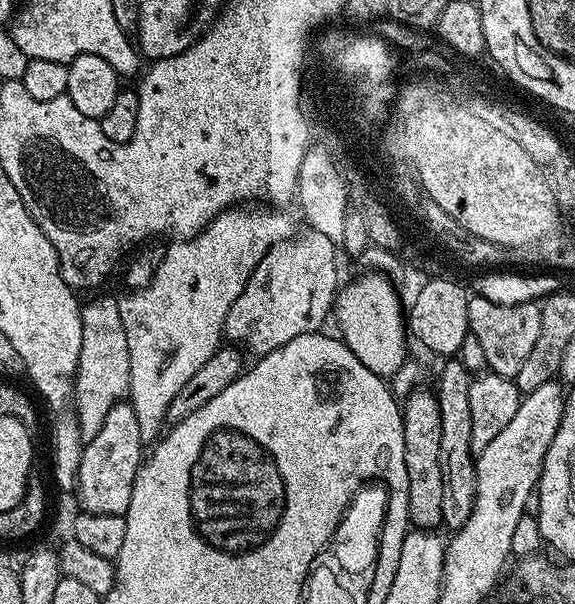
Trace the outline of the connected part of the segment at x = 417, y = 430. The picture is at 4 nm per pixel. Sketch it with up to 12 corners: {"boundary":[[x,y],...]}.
{"boundary":[[437,394],[404,398],[409,519],[442,524],[445,466]]}

